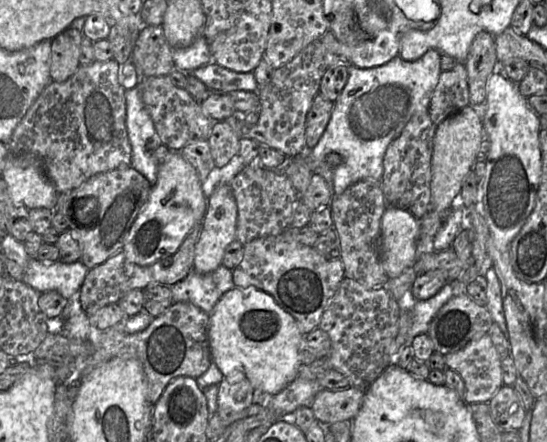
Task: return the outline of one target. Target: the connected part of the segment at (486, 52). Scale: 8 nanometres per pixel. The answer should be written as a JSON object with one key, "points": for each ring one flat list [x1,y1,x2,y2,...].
{"points":[[481,31,469,48,465,68,468,75,470,106,485,102,487,80,499,69,494,37,487,31]]}

